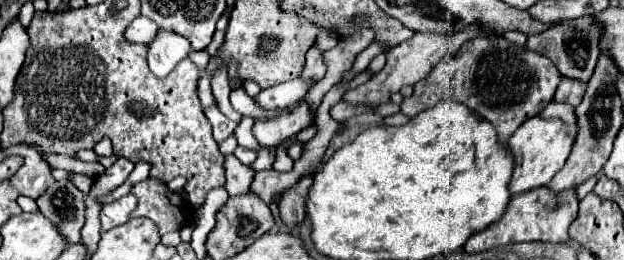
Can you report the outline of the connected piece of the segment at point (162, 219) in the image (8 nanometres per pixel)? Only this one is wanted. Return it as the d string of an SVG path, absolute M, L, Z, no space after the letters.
M147 178L131 188L131 192L139 198L139 204L131 216L151 218L159 226L159 234L167 234L171 230L183 228L191 218L191 206L183 202L171 202L171 190L153 178Z

